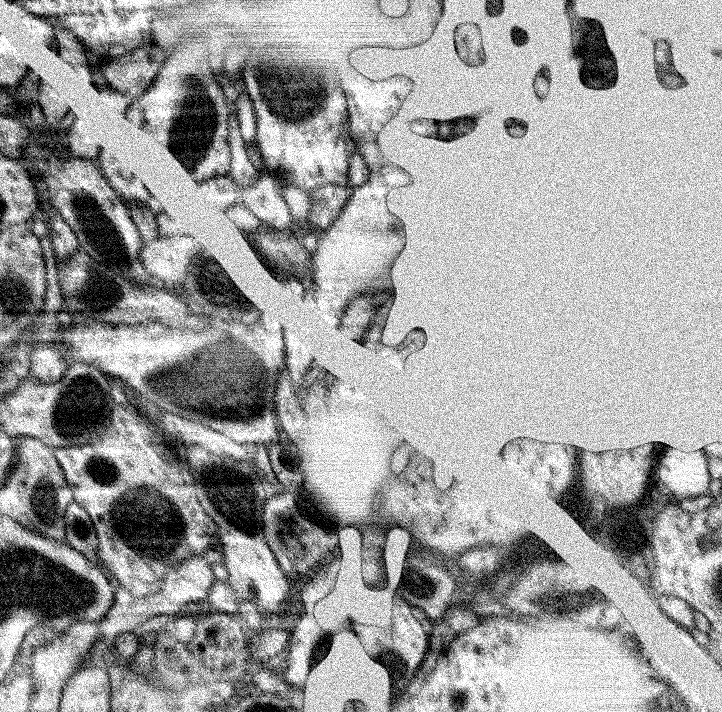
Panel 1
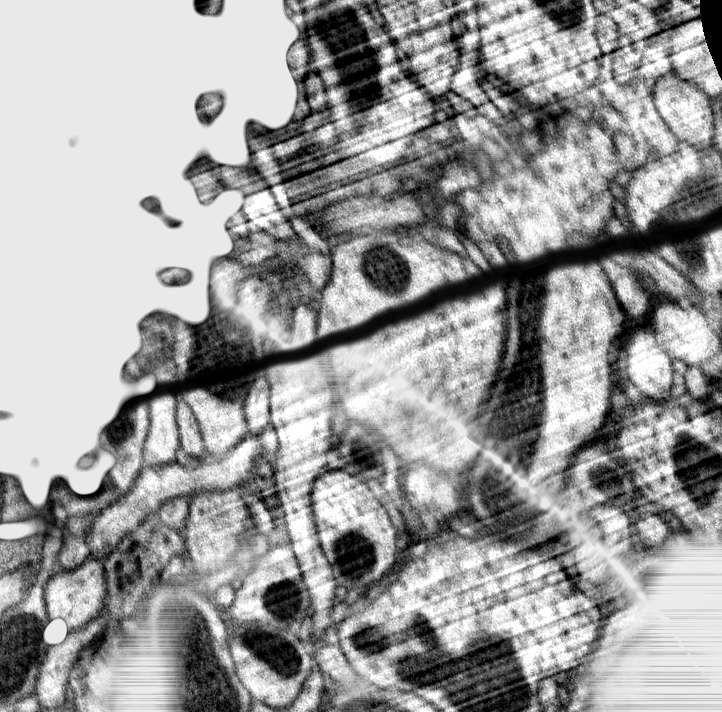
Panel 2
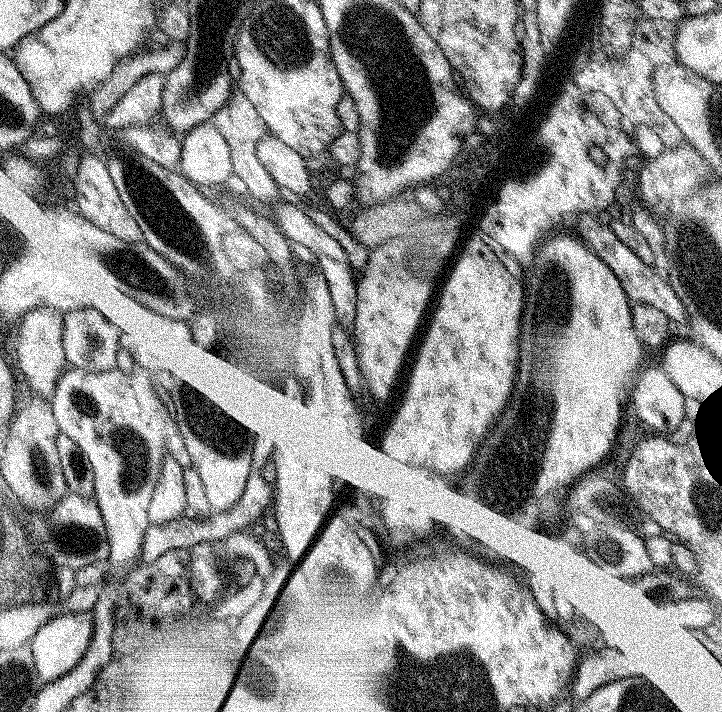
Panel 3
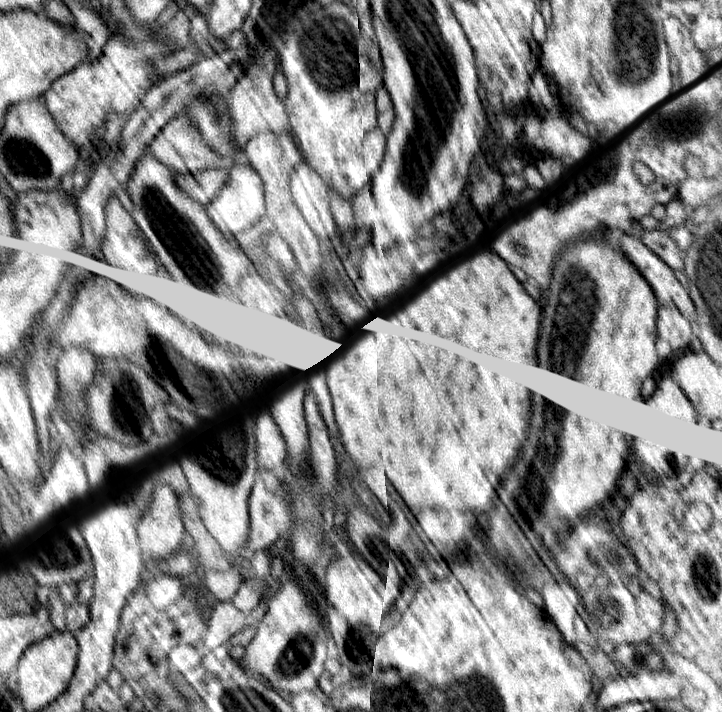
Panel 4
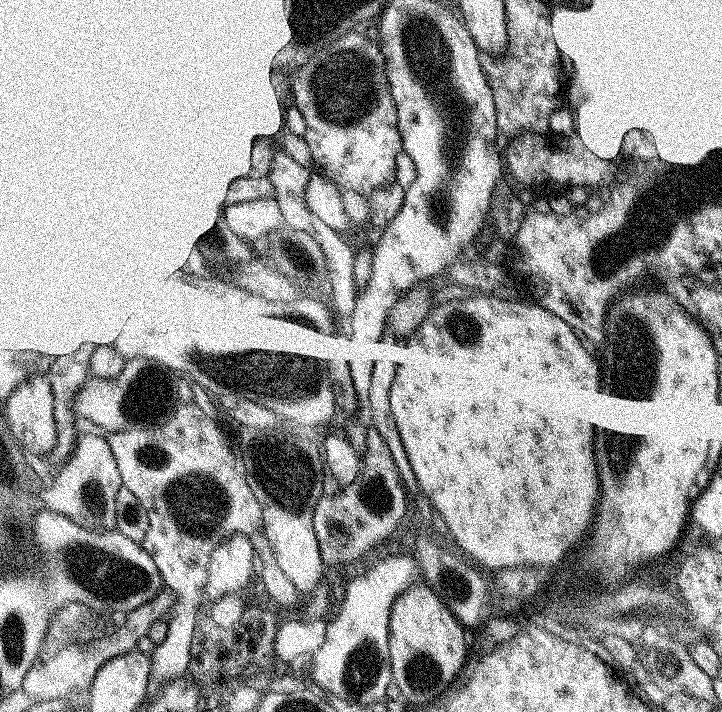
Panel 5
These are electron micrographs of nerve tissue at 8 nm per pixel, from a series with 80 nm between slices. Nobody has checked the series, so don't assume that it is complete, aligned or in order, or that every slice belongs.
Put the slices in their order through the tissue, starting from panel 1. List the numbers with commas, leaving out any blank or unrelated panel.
1, 5, 4, 3, 2

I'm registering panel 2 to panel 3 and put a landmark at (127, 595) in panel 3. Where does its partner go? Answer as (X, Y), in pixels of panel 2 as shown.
(130, 549)

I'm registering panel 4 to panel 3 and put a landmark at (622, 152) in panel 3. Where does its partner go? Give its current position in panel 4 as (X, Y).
(665, 176)

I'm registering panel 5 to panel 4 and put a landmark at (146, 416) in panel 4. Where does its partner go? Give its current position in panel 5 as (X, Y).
(172, 403)

